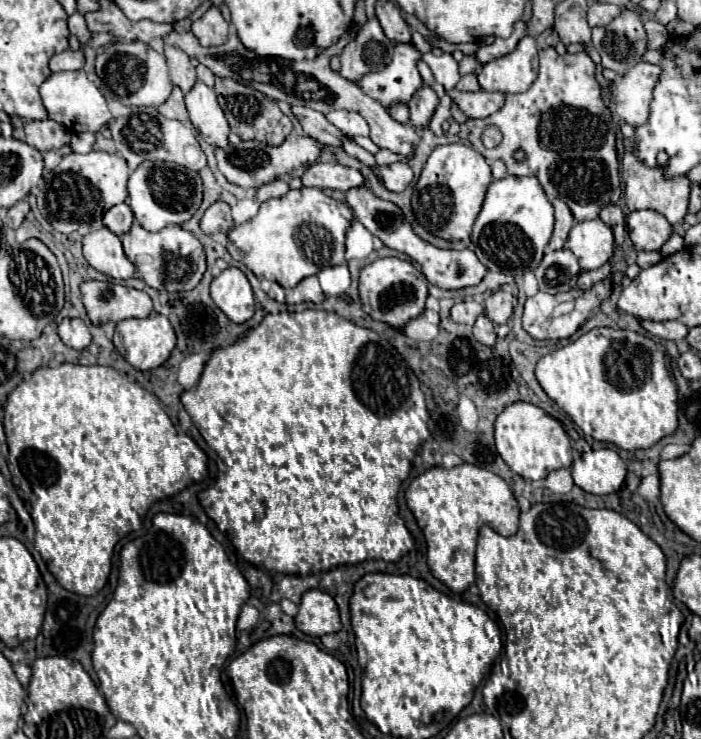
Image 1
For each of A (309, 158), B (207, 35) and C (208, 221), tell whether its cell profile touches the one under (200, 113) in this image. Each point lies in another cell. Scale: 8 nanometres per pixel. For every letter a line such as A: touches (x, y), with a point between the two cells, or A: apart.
A: touches (222, 146)
B: apart
C: apart

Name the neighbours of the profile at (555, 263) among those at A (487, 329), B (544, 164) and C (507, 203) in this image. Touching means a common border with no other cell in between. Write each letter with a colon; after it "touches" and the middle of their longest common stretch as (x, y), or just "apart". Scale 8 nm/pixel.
A: apart
B: apart
C: touches (542, 257)

